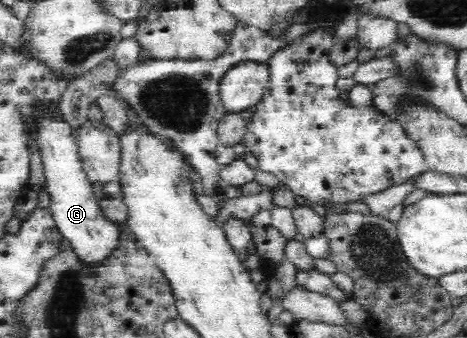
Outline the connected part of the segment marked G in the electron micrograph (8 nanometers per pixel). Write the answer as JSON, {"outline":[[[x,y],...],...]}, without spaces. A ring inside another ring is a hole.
{"outline":[[[57,112],[54,116],[55,118],[43,118],[43,126],[39,130],[39,142],[43,146],[41,155],[45,167],[46,192],[51,197],[48,209],[60,234],[71,241],[78,254],[83,256],[83,261],[99,263],[115,247],[121,230],[118,223],[112,223],[101,214],[98,201],[92,192],[92,185],[82,170],[81,158],[74,142],[76,138],[60,118],[60,113]]]}

